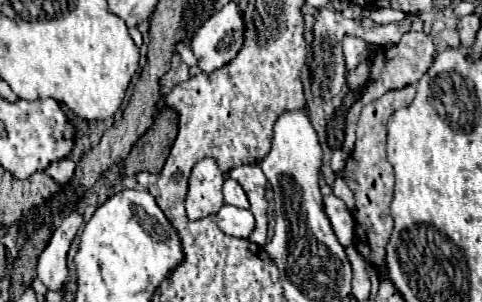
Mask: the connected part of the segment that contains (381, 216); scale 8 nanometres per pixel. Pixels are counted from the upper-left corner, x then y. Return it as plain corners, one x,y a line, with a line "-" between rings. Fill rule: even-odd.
407,84
399,90
391,90
383,94
379,100
367,104
361,112
359,124
357,124
357,142
355,150
351,152
343,180
355,194
355,248
363,254
363,258
373,266
383,266
385,258
385,246
389,242
391,230
393,230
393,218
389,212
391,200
393,200
393,168
387,162
385,154
385,140
387,140
387,120
393,114
393,110
407,106
415,98
415,84

